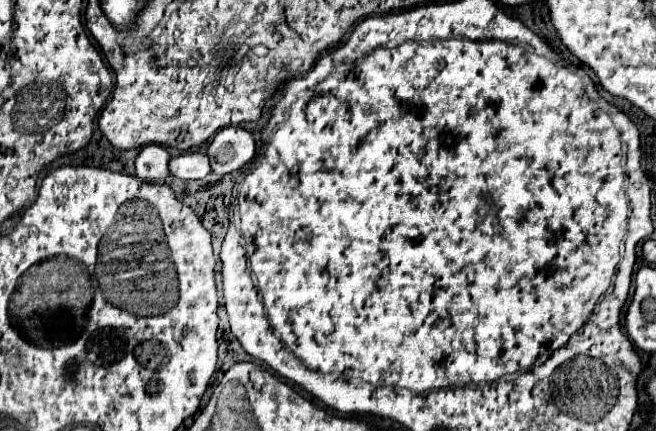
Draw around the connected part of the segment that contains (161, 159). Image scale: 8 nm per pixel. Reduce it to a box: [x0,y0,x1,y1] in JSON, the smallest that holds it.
[135,145,169,181]

